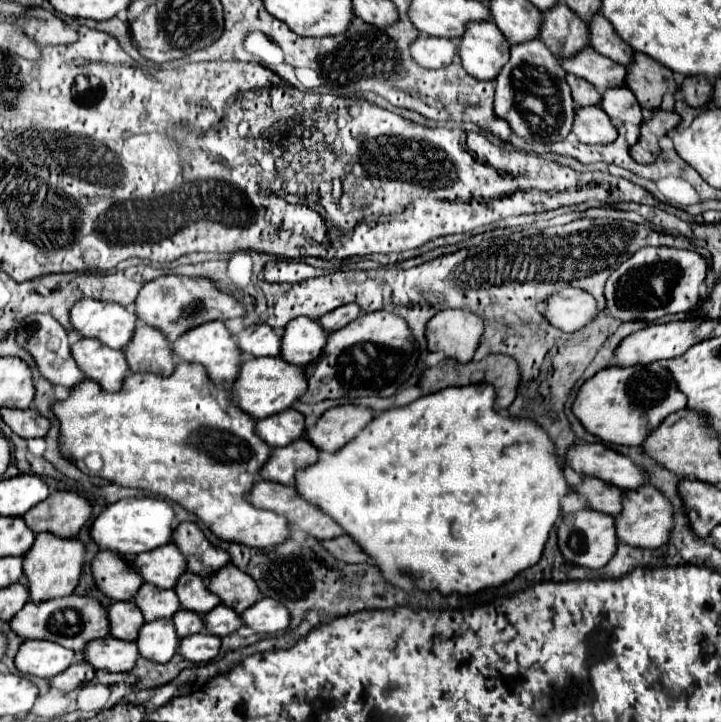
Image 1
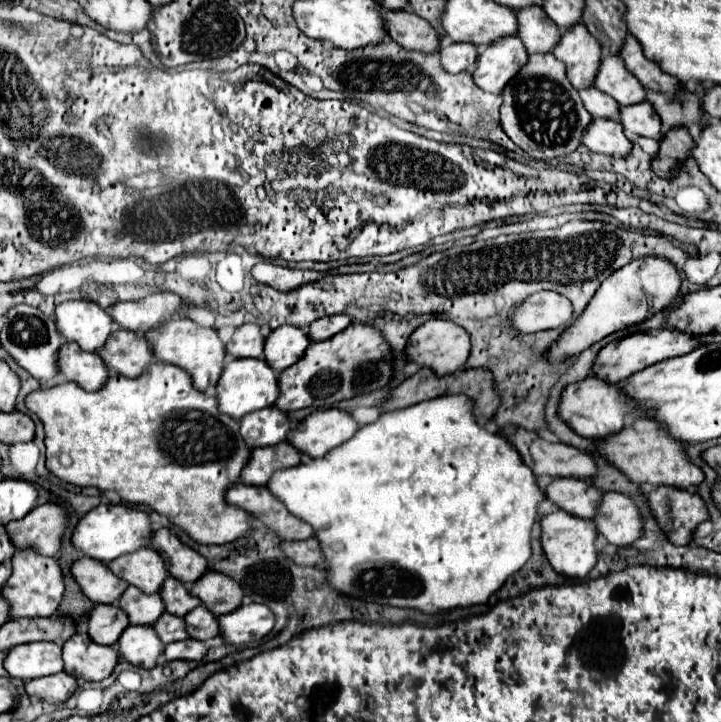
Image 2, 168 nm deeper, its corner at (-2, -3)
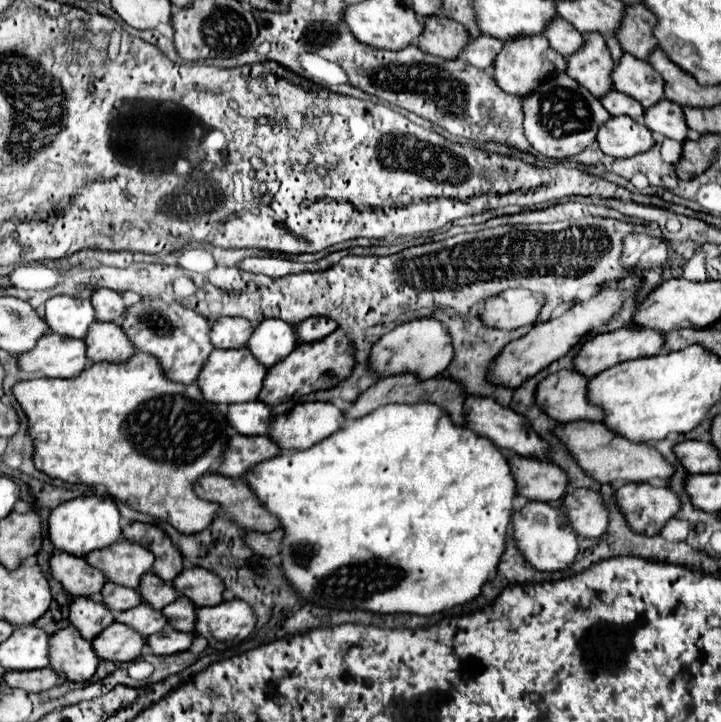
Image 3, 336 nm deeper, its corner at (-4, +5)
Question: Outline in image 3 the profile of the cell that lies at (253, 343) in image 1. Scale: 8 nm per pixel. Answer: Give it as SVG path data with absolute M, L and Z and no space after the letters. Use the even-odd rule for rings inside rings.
M219 318L211 328L215 348L245 348L255 324L243 318Z

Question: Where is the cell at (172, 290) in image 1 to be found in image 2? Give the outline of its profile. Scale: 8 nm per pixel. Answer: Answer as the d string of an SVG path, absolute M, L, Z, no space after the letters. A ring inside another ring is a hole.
M171 292L151 294L139 302L115 302L109 308L109 316L121 328L131 332L147 332L155 324L165 322L165 310L175 310L187 306L179 296Z

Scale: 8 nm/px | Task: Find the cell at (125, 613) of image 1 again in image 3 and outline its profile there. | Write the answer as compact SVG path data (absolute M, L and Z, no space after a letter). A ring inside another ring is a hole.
M75 598L69 610L69 620L75 628L79 628L85 640L93 640L93 636L99 636L111 622L115 622L115 614L103 602Z

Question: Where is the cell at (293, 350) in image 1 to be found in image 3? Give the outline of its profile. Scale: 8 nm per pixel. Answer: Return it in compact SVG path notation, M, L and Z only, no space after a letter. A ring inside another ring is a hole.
M267 318L255 328L251 340L247 342L247 348L261 364L271 368L279 360L287 358L295 350L297 342L299 340L295 326L279 318Z

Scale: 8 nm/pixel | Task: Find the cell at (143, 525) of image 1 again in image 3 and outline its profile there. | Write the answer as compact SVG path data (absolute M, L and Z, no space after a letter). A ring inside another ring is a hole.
M81 496L69 502L59 504L49 516L49 538L57 550L69 552L75 556L87 556L93 550L107 548L123 538L121 514L117 504L109 496Z

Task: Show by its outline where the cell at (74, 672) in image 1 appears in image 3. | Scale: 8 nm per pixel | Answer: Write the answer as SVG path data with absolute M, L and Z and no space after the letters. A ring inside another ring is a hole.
M51 666L39 670L7 672L3 678L11 688L21 688L25 692L47 692L63 682L63 678Z

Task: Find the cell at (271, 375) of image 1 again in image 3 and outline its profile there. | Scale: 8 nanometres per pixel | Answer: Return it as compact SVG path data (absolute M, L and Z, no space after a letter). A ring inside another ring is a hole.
M247 348L239 350L213 350L207 364L203 366L197 384L203 396L213 404L241 404L247 400L255 400L263 388L267 368L251 356Z

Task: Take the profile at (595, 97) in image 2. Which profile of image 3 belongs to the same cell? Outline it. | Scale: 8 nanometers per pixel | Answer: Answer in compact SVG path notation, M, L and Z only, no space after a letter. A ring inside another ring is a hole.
M617 90L607 92L607 96L603 96L599 100L611 116L625 114L625 116L631 116L633 120L641 120L641 116L643 116L643 106L635 98L631 98L627 94L621 94Z

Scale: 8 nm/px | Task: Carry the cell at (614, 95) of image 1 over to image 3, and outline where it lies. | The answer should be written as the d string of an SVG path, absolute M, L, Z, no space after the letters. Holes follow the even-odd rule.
M663 98L657 104L653 104L651 108L645 110L645 126L659 136L665 138L673 138L677 142L685 142L687 138L687 126L685 126L685 118L683 118L683 110L679 104Z

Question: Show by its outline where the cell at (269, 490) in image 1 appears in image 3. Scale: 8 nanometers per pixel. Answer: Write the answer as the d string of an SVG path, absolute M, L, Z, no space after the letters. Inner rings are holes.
M205 474L195 484L195 492L203 500L219 504L245 530L273 532L281 528L277 516L263 506L263 502L249 488L245 478Z

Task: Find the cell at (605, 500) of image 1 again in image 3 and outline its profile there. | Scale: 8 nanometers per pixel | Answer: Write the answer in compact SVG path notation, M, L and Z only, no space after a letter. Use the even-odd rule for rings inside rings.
M513 456L509 462L521 496L541 502L561 502L567 496L567 474L557 464L523 456Z

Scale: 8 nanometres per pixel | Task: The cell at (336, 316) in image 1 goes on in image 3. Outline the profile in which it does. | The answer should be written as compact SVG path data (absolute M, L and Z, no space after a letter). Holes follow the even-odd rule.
M319 316L319 318L303 320L297 328L297 334L299 334L299 342L313 342L313 340L317 342L335 330L337 330L335 320L327 320L325 316Z

